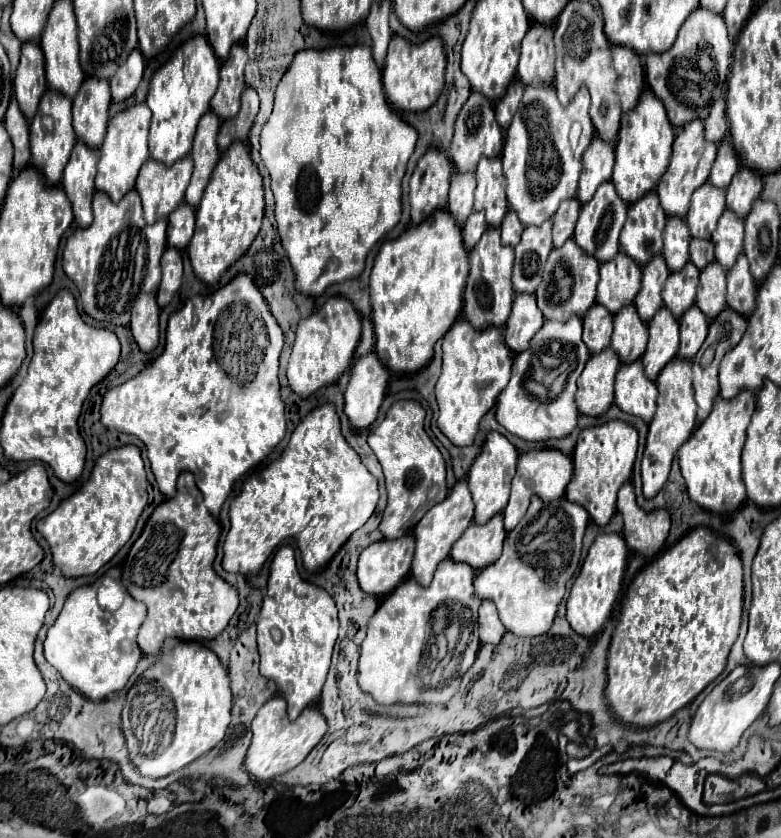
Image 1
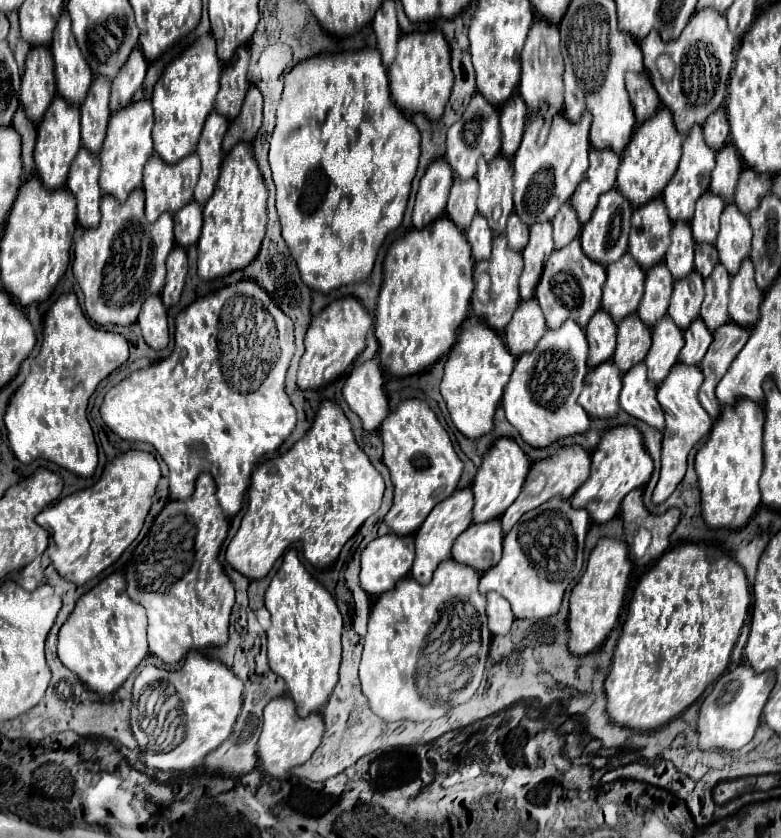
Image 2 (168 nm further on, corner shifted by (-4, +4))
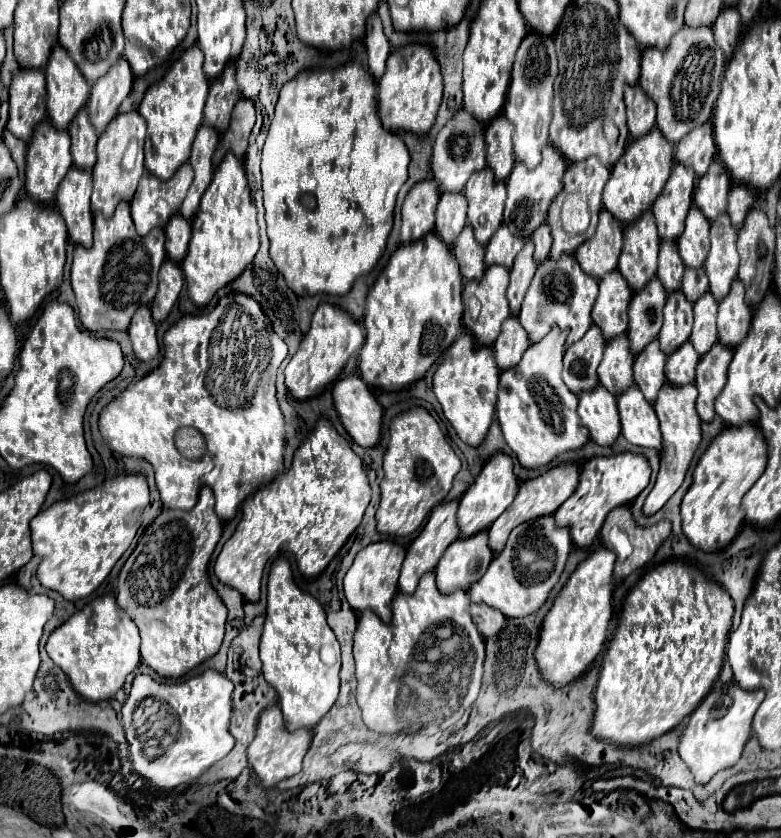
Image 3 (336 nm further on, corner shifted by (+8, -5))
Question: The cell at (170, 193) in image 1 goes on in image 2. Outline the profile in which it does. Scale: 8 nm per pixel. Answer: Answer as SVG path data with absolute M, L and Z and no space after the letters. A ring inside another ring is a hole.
M196 153L184 157L176 165L170 165L170 163L162 161L158 155L152 155L146 161L144 185L142 185L144 193L146 193L146 219L150 223L154 223L162 213L166 213L166 211L176 213L178 209L188 205L194 199L194 187L198 183L198 175L200 175L200 157L196 157Z

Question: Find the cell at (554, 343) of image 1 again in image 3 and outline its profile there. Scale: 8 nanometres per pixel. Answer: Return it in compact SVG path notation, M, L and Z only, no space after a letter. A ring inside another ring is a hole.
M554 330L538 344L532 344L518 366L500 374L496 416L506 444L518 456L520 466L528 470L546 466L558 454L578 450L590 440L588 428L582 426L578 416L578 396L562 380L564 338L562 330Z

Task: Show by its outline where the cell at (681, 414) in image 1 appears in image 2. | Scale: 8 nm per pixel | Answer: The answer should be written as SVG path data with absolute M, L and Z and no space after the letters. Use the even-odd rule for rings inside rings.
M676 363L666 377L666 381L658 387L658 403L664 409L666 417L666 427L664 427L664 437L662 437L662 459L660 459L660 479L654 489L652 501L658 505L670 497L670 493L676 489L676 485L682 481L686 473L686 459L692 447L704 439L712 427L712 419L708 413L702 409L698 401L698 389L702 385L702 373L698 367Z

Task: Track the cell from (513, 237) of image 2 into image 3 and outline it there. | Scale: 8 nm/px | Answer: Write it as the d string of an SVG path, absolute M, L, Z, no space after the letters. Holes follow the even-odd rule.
M502 224L496 230L496 234L492 236L492 240L486 244L486 260L484 262L486 262L486 266L500 264L500 266L512 268L514 258L518 256L522 246L524 246L524 238L512 236L508 232L508 228Z

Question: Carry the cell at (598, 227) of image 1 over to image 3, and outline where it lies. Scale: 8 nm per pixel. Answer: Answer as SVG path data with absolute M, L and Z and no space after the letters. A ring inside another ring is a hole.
M602 210L596 234L588 242L580 244L574 256L586 274L602 278L604 274L616 270L620 250L622 250L622 224L616 218L612 218L610 212Z

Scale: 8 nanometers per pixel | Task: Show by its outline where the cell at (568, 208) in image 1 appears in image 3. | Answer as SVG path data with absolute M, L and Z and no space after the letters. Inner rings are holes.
M548 224L538 226L536 232L530 236L530 240L534 242L534 258L536 258L536 264L544 262L544 258L548 258L550 246L552 246L552 236L550 236Z

